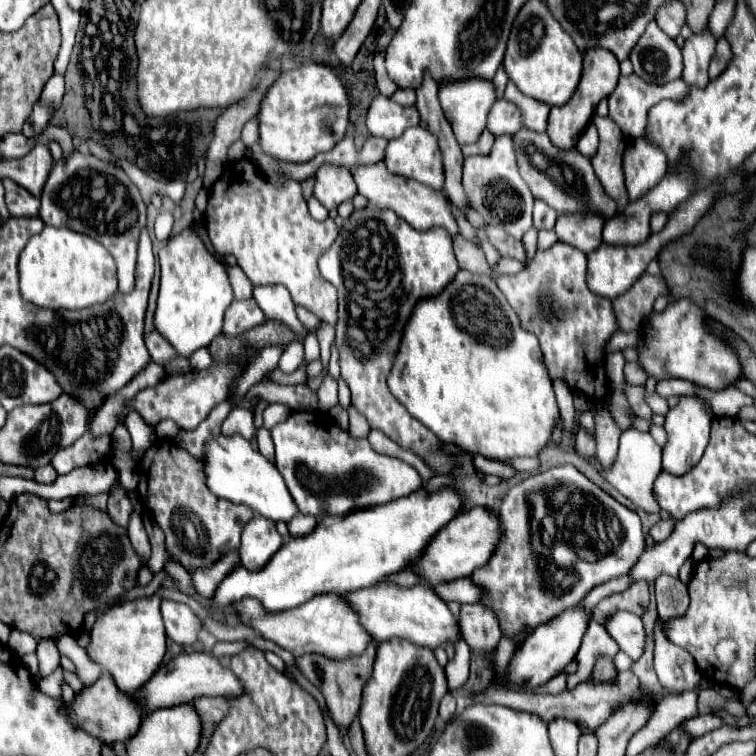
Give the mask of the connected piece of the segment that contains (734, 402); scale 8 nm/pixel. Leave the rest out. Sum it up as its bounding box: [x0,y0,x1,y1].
[696,386,754,418]

